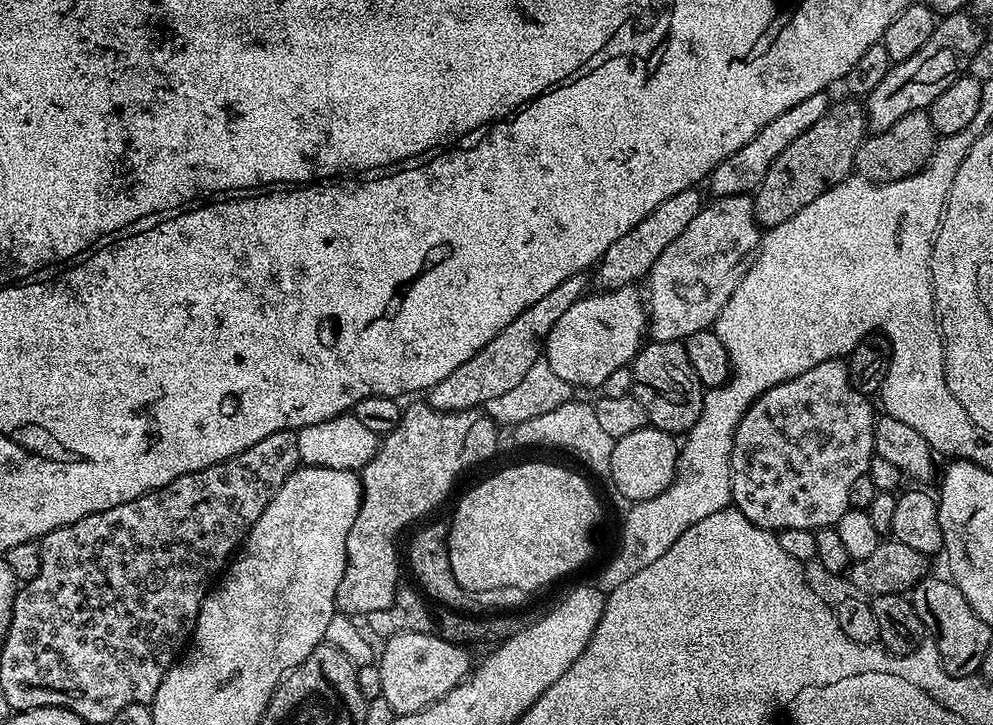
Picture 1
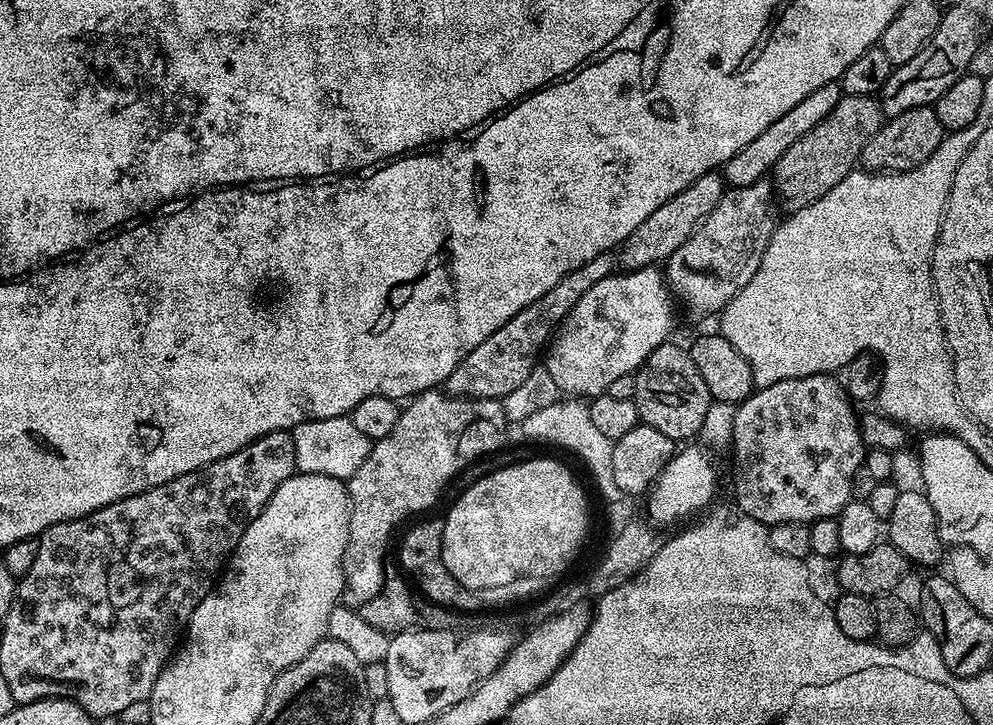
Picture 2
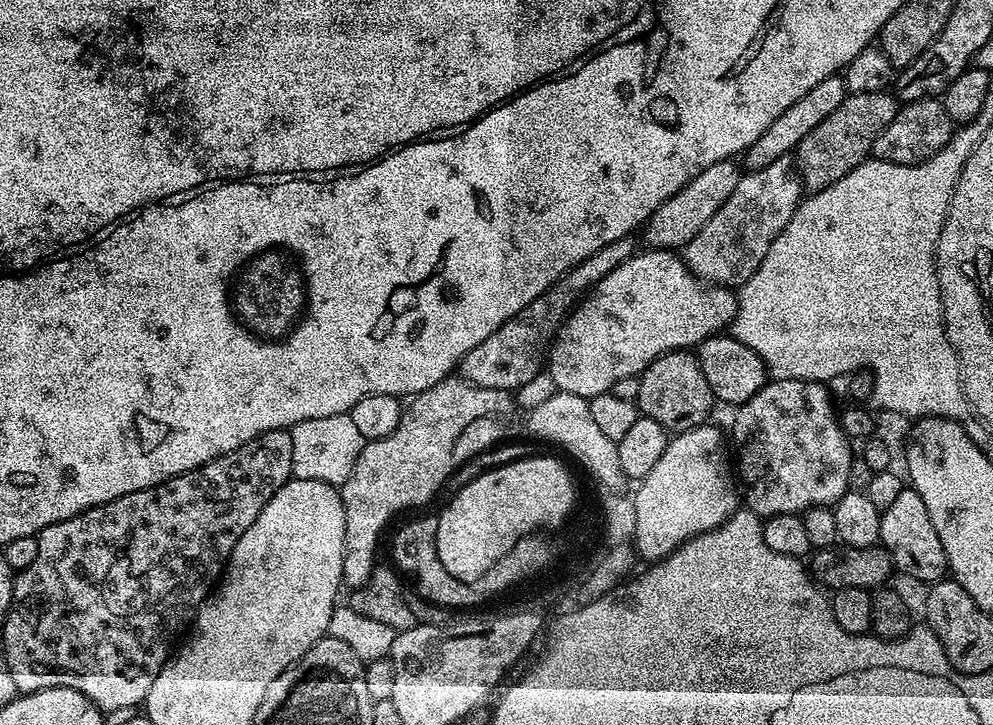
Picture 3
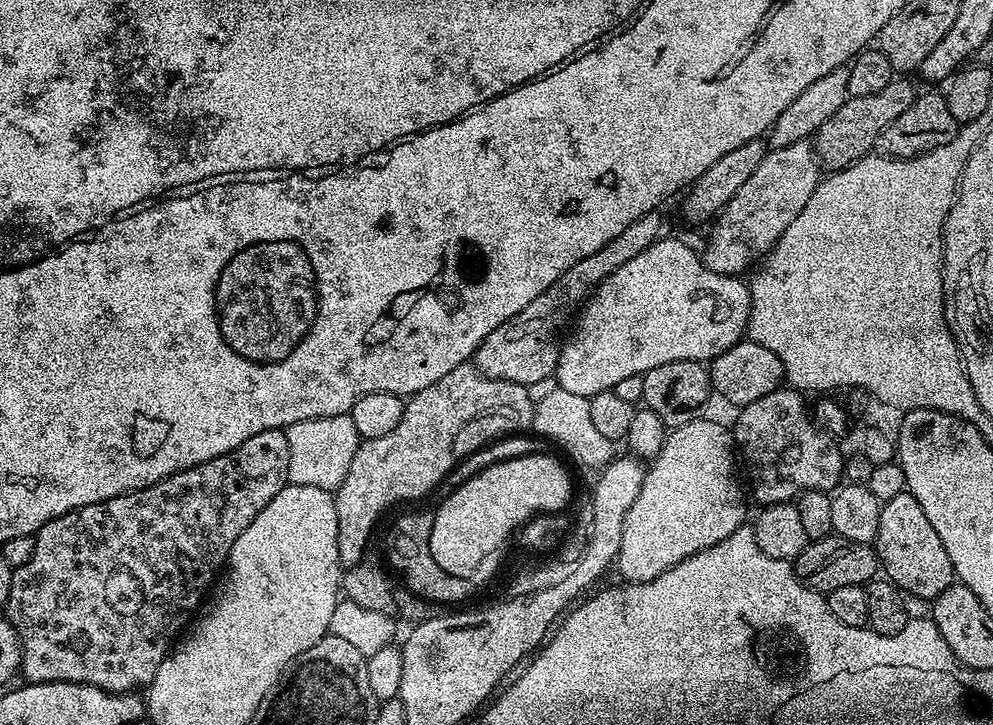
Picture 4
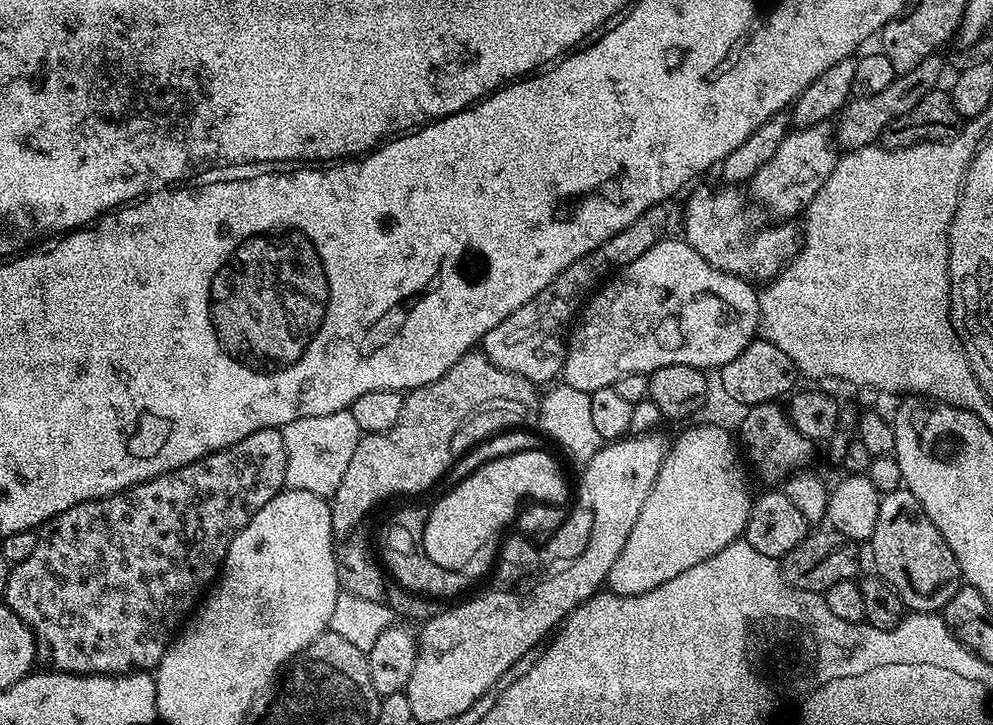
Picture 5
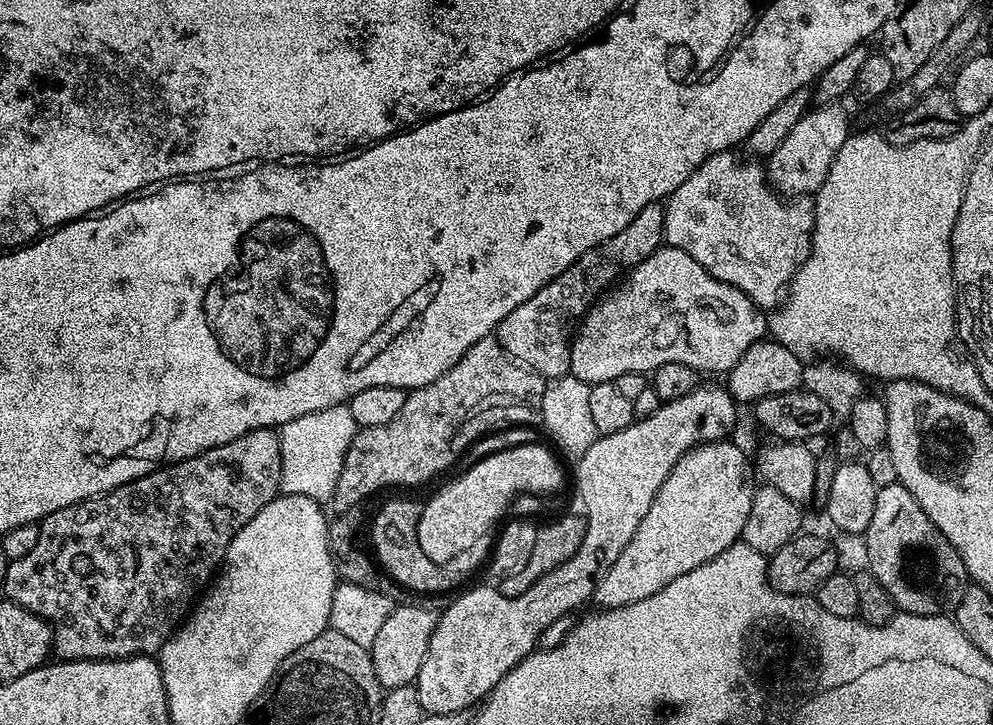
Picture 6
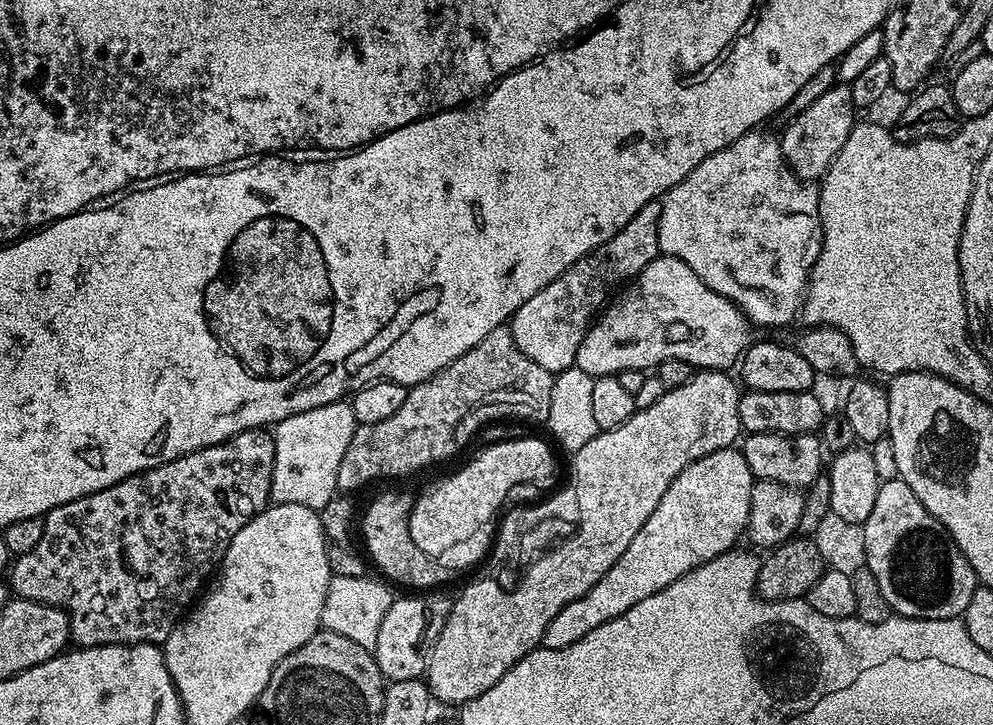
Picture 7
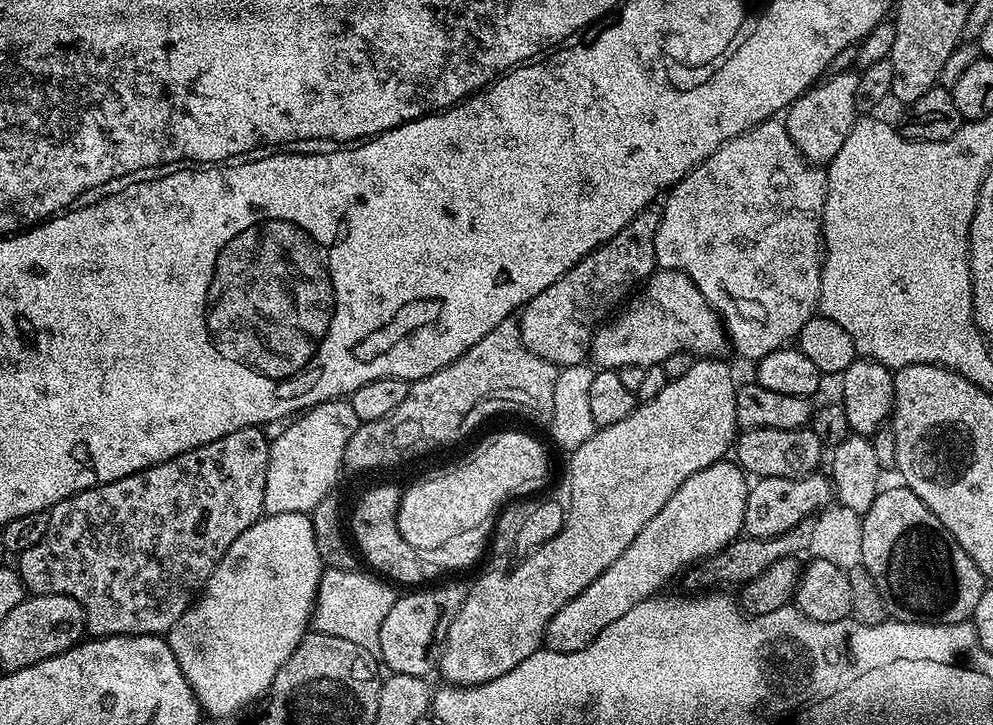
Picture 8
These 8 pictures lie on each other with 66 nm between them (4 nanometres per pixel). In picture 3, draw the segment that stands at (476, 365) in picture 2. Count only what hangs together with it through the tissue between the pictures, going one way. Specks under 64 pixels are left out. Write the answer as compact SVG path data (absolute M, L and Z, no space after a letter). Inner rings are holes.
M635 235L618 238L618 242L610 242L610 246L602 246L598 254L590 254L586 262L574 266L558 282L554 282L530 306L526 306L514 318L510 318L486 342L478 342L470 354L466 354L460 361L459 375L469 380L474 386L486 386L490 390L506 390L515 393L518 388L538 375L545 367L549 349L560 331L561 324L569 316L579 302L602 282L608 274L613 273L638 252Z

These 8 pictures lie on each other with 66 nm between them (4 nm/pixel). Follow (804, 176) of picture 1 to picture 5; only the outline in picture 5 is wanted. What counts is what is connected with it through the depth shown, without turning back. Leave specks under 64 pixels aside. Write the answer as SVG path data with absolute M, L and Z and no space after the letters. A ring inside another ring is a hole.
M940 54L928 56L922 62L918 62L918 66L914 66L914 70L899 73L896 80L890 82L890 86L886 86L886 90L881 90L878 94L870 94L870 98L849 99L848 103L840 109L838 119L834 124L835 143L844 150L873 147L886 130L886 126L890 122L894 122L894 118L906 114L906 110L918 106L918 102L922 102L922 98L926 98L926 94L937 91L939 84L936 83L939 82L940 75L944 72L942 57L943 55Z

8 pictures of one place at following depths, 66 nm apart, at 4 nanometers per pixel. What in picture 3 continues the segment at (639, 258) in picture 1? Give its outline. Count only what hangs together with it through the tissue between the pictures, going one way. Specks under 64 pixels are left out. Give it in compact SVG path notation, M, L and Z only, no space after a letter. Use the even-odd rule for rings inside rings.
M735 159L714 162L714 166L706 166L706 170L698 174L698 178L682 186L682 190L678 190L674 198L662 202L662 206L654 210L654 214L643 229L646 242L644 244L653 249L684 249L690 238L694 238L694 234L698 234L698 230L702 230L702 226L706 226L706 222L714 218L714 214L718 214L718 206L722 206L722 202L726 202L726 198L734 194L734 186L738 186L741 175L741 165Z

